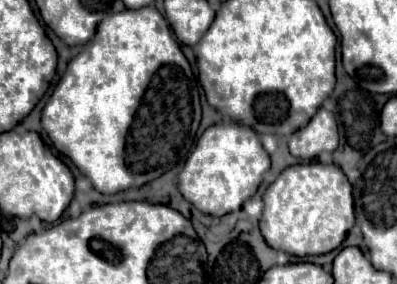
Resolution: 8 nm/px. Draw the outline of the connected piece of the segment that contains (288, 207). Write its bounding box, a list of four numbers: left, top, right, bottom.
[261,164,355,256]

